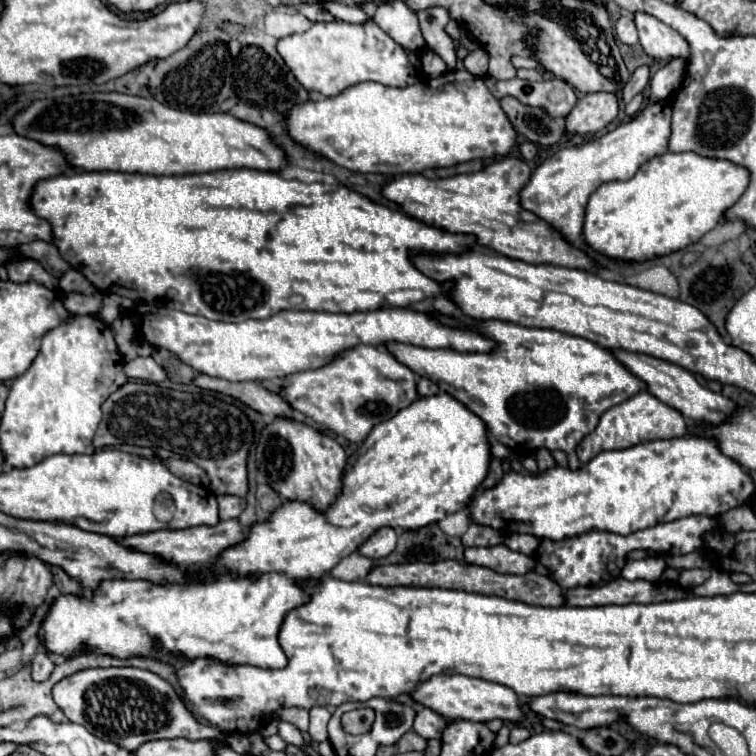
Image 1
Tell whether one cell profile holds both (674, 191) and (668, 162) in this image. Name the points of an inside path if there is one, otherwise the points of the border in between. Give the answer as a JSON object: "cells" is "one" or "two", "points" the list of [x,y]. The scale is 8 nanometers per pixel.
{"cells":"one","points":[[668,177]]}

